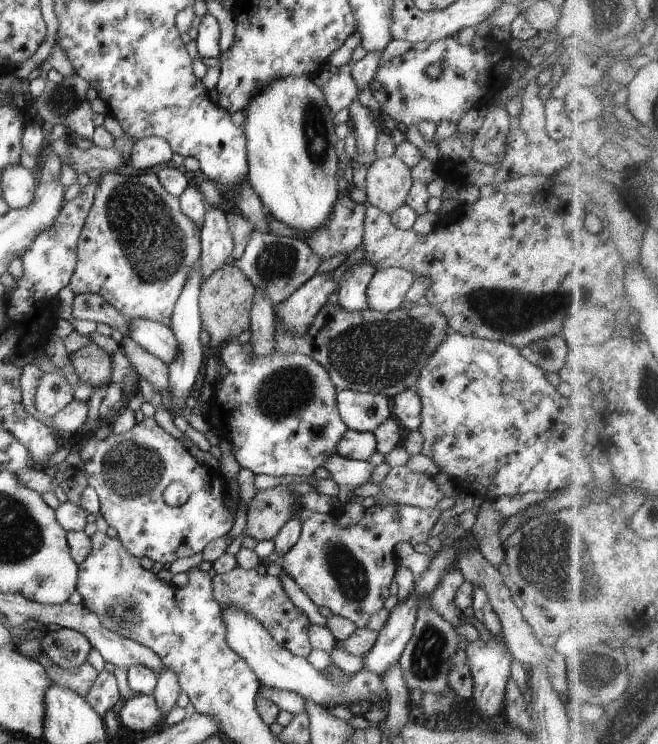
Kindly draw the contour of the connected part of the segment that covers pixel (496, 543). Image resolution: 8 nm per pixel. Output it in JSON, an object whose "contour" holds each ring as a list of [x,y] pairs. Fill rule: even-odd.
{"contour":[[[490,500],[484,501],[475,512],[477,519],[470,531],[475,534],[477,549],[492,566],[499,568],[505,557],[505,550],[499,538],[505,518],[492,508]]]}

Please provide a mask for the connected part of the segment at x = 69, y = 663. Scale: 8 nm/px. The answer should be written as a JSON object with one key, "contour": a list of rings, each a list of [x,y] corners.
{"contour":[[[59,629],[47,631],[41,638],[42,654],[61,669],[75,669],[87,661],[93,646],[78,631]]]}

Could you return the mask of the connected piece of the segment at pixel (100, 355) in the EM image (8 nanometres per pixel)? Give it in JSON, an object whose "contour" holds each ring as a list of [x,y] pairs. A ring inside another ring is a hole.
{"contour":[[[97,342],[70,354],[72,366],[80,383],[88,382],[94,388],[110,384],[111,356]]]}

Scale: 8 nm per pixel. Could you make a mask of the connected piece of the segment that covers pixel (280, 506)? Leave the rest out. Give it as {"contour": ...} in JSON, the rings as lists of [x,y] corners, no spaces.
{"contour":[[[287,486],[257,492],[247,508],[247,525],[244,534],[261,540],[273,540],[278,531],[294,516],[292,508],[299,494]]]}

